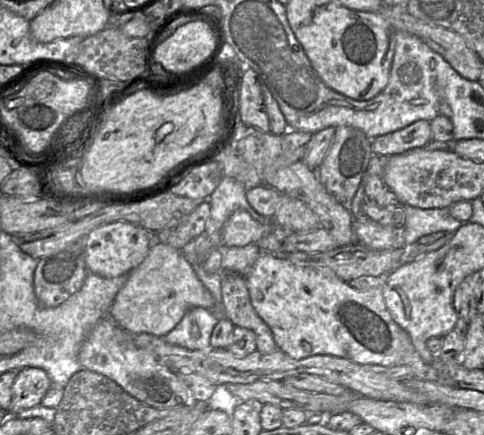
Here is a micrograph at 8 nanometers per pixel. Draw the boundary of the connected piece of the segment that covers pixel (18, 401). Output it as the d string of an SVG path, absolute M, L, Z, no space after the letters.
M27 367L18 370L11 389L8 417L21 410L41 405L43 398L53 386L52 380L41 368Z

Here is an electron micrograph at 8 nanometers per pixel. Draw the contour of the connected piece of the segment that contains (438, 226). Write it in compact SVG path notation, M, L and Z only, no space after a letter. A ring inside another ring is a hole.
M402 203L401 206L405 211L405 244L415 243L423 236L439 231L455 233L462 226L446 208L420 209Z

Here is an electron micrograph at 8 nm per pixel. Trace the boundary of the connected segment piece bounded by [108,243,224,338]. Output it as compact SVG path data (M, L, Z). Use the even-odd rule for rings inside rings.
M157 243L151 246L144 260L128 273L125 284L113 300L108 316L128 333L147 333L163 338L194 307L207 309L218 320L224 317L221 303L215 302L181 251Z

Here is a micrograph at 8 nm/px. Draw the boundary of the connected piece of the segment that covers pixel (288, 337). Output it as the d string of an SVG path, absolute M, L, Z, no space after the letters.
M261 252L244 278L250 302L270 328L277 350L297 360L315 355L331 355L359 364L389 367L398 365L398 360L403 355L416 351L408 333L392 319L384 303L383 289L390 273L391 271L379 275L374 286L360 291L327 268L298 266L284 257Z

